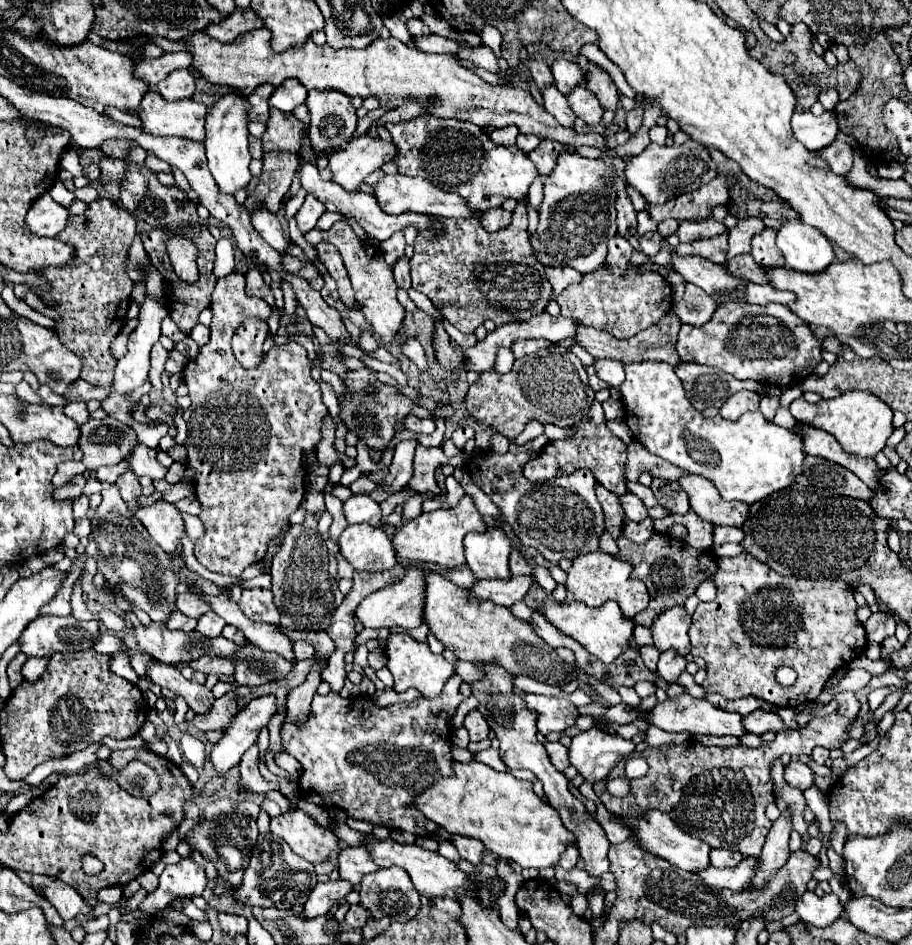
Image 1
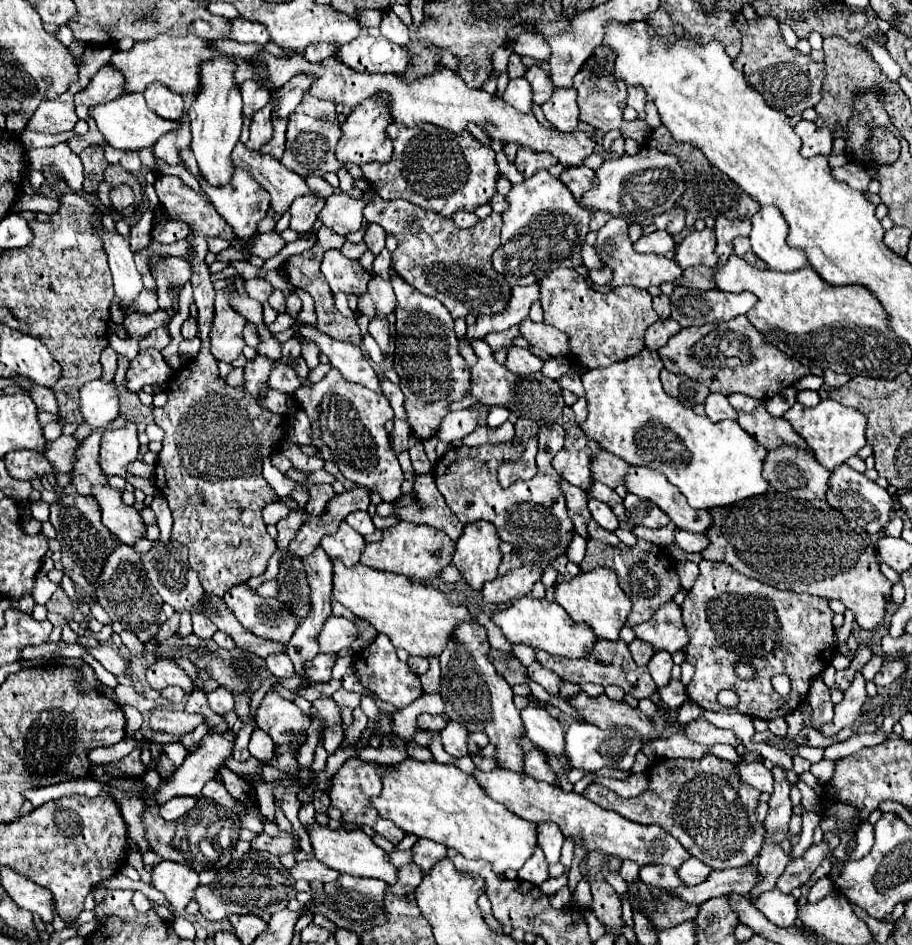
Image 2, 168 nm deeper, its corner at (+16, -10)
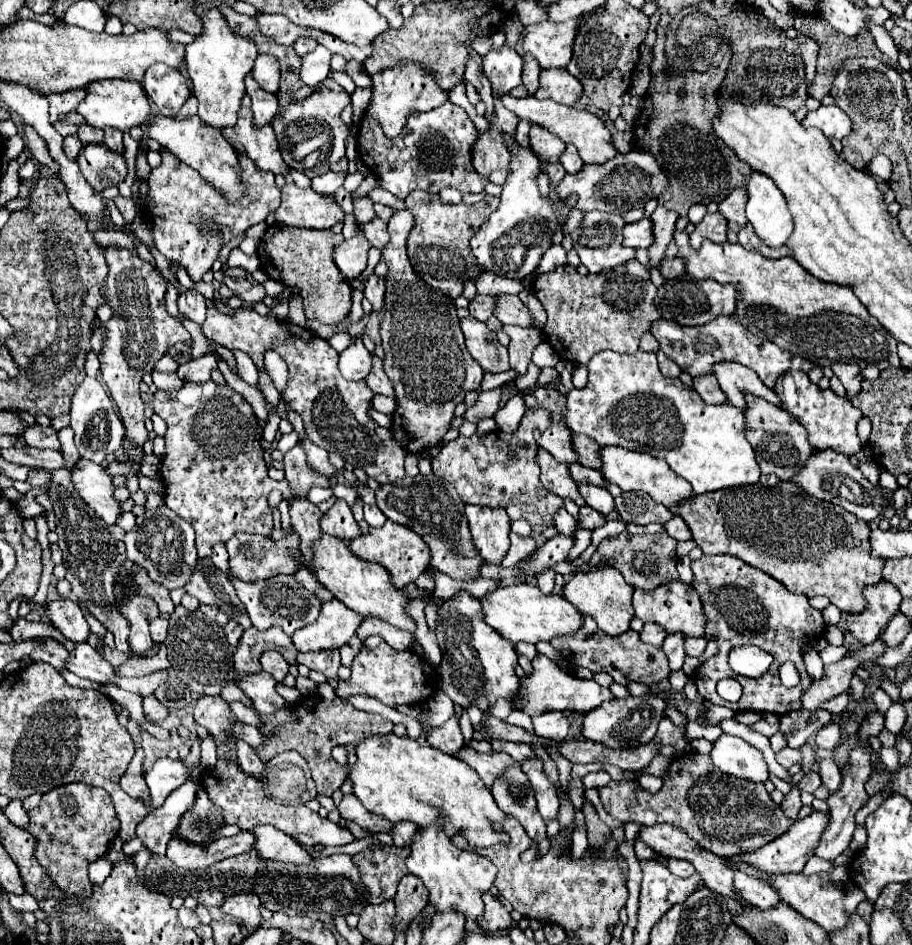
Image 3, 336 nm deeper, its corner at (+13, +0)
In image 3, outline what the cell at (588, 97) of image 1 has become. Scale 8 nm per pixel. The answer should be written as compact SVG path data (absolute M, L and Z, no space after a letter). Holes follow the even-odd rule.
M543 69L541 85L539 85L535 97L553 99L563 105L575 105L575 101L579 99L581 93L583 93L583 85L567 69Z

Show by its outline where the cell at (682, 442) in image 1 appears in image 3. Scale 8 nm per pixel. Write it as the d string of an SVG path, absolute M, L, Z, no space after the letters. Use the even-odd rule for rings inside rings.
M601 351L593 355L587 369L587 385L583 389L571 389L565 401L565 423L573 433L589 435L603 447L617 445L647 453L655 459L665 459L679 477L691 483L695 495L759 481L761 471L755 461L755 451L745 439L745 417L741 409L731 403L707 405L697 391L689 389L679 379L663 377L657 367L655 353L637 351L635 355L619 355L615 351Z

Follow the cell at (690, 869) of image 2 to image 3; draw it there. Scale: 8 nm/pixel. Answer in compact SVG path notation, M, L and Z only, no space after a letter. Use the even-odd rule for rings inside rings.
M667 859L667 869L675 875L675 877L691 877L695 873L695 867L687 861L679 861L679 859Z

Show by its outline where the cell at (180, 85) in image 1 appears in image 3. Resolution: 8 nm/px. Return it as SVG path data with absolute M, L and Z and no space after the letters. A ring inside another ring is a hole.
M155 63L145 71L143 89L155 109L165 117L175 117L191 95L185 77L165 63Z

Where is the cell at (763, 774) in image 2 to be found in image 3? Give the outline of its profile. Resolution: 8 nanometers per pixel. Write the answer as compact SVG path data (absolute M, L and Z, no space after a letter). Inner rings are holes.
M723 733L709 751L711 761L727 775L749 779L753 783L765 783L769 769L759 749L743 741L741 737Z

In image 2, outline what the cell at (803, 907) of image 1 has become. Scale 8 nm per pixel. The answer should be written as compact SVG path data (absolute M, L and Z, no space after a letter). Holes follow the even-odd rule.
M772 889L756 899L756 909L766 915L778 927L792 927L798 919L798 905L792 895L784 895L778 889Z

